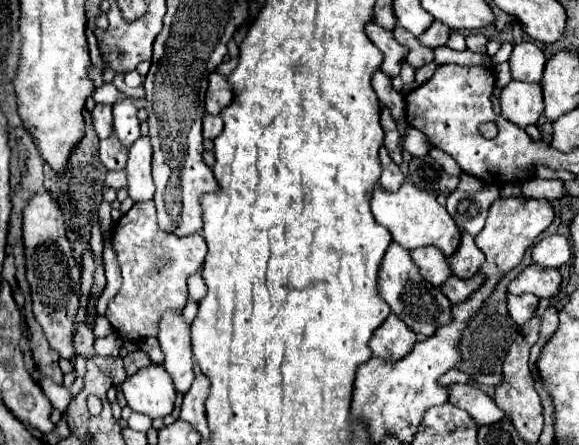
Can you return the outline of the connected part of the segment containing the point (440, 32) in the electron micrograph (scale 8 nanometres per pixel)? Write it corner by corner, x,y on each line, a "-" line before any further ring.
434,21
434,23
430,25
430,29
428,29
424,35
418,37
418,41
420,41
420,45
424,45
424,47
436,49
436,47
446,45
448,37
450,37
450,29
448,29
444,23

